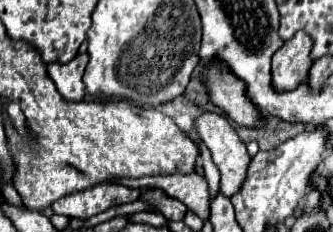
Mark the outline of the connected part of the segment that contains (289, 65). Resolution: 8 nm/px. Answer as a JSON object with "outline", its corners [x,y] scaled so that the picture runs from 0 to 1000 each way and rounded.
{"outline":[[[898,129],[880,164],[868,164],[820,241],[820,371],[832,388],[886,388],[904,336],[922,336],[934,259],[940,172],[928,147]]]}

